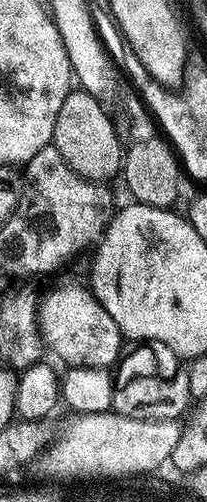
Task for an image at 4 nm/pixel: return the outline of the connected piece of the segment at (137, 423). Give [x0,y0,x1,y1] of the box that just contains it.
[50,410,181,474]

